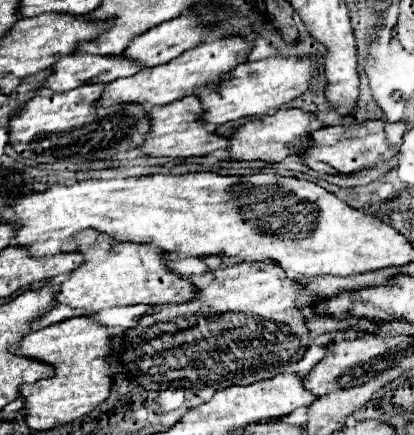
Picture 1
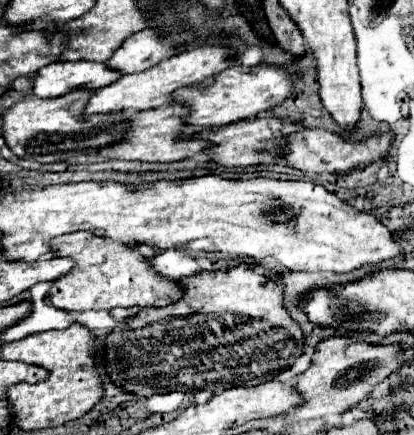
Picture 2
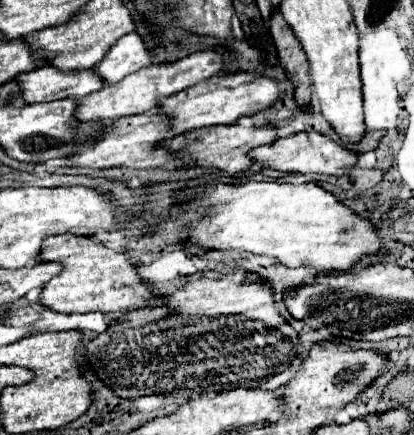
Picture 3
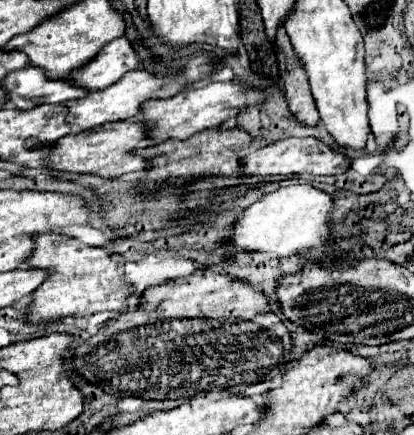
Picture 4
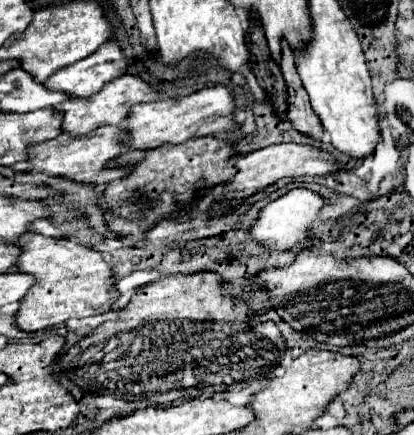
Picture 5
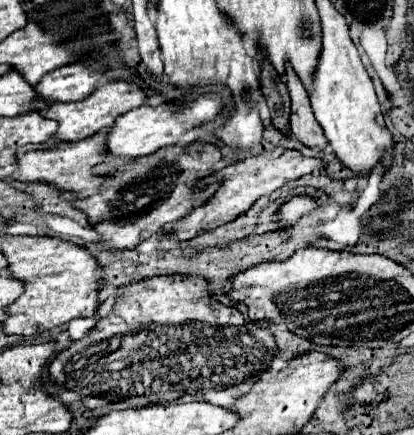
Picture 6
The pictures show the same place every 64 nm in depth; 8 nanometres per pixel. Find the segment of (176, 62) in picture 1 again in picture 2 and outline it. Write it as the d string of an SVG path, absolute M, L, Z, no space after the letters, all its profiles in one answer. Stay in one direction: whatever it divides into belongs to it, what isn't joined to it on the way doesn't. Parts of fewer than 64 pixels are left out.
M198 46L192 50L184 50L176 56L170 56L156 66L136 72L136 74L126 74L108 88L100 88L100 92L92 92L84 114L114 114L114 112L126 112L126 110L152 110L152 108L162 108L170 104L170 96L174 90L192 86L196 82L206 80L208 76L220 74L224 68L230 66L230 56L228 48L224 46Z

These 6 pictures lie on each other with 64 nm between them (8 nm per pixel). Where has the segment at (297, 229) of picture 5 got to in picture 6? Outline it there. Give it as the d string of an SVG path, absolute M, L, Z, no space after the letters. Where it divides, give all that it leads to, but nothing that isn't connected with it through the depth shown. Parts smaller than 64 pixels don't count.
M296 196L282 206L282 210L278 212L276 224L278 226L288 226L288 224L296 222L300 216L304 216L306 212L314 210L314 208L316 208L316 202L310 196Z

